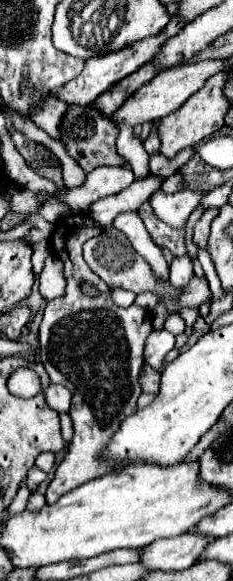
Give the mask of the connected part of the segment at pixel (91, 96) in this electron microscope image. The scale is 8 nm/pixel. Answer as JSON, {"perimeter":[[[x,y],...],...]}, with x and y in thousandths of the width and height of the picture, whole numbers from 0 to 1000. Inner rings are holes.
{"perimeter":[[[734,28],[734,34],[725,34],[725,41],[708,45],[708,52],[682,55],[674,62],[597,69],[597,72],[562,76],[562,83],[528,83],[528,86],[511,86],[511,90],[468,90],[459,96],[382,100],[382,103],[365,107],[356,124],[348,124],[322,138],[288,141],[253,158],[236,158],[236,165],[253,165],[253,169],[279,172],[279,176],[288,176],[288,172],[322,172],[322,179],[391,179],[391,176],[408,176],[442,158],[459,158],[459,151],[476,151],[476,145],[528,138],[536,131],[571,127],[597,114],[631,110],[631,107],[648,103],[648,96],[665,96],[665,93],[700,83],[700,76],[708,76],[725,65],[742,65],[751,59],[768,59],[768,55],[785,52],[785,45],[803,45],[803,34],[785,34],[785,31],[768,34],[768,28]]]}

